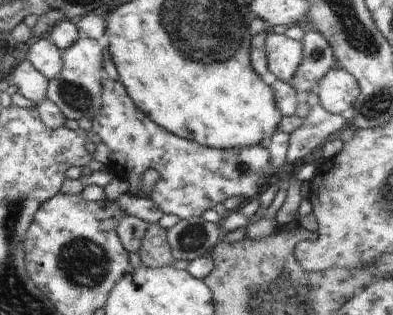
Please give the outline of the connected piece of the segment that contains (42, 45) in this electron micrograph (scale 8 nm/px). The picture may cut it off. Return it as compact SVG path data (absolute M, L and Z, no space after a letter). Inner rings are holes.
M33 39L24 49L26 58L48 80L55 79L62 70L62 50L47 39Z

